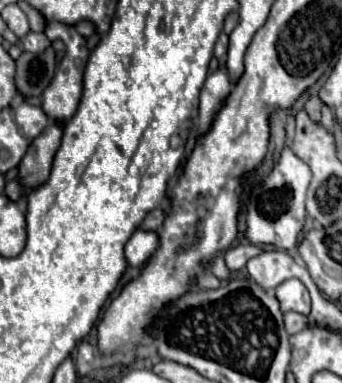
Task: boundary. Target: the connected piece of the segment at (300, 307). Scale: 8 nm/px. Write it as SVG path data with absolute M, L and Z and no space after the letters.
M300 279L284 281L276 289L276 297L278 297L284 313L286 311L296 311L296 313L302 313L302 315L310 313L310 293Z

